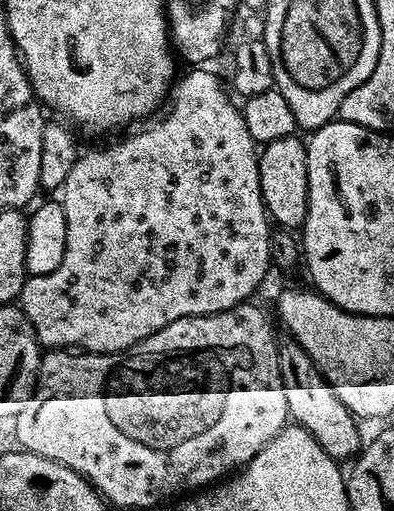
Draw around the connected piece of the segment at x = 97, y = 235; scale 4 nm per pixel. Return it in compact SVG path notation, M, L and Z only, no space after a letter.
M207 68L188 70L191 71L184 78L182 75L172 85L169 95L171 111L160 122L148 121L144 125L148 125L144 130L139 130L136 134L121 139L120 142L111 142L100 150L89 151L88 154L80 153L69 171L69 176L65 176L65 184L61 188L61 201L65 212L65 256L61 256L61 264L57 264L53 272L30 275L24 282L23 291L19 293L17 299L40 347L47 350L74 348L76 351L89 354L119 354L122 350L128 350L130 346L135 346L141 340L153 336L161 328L182 318L216 314L234 306L244 305L250 299L247 297L262 284L267 269L272 269L273 226L269 221L267 207L263 204L257 144L249 136L249 128L245 128L243 111L229 93L225 82L223 87L222 80L217 75L210 74Z

